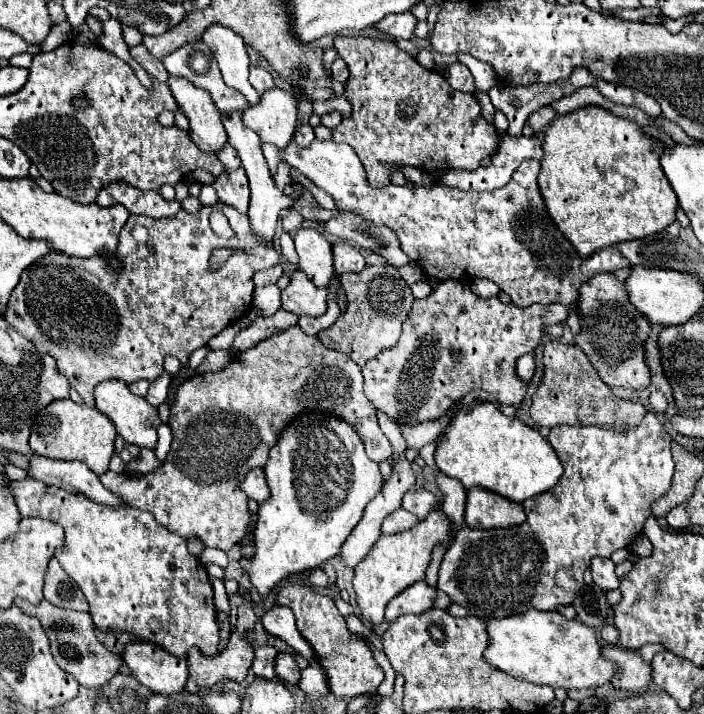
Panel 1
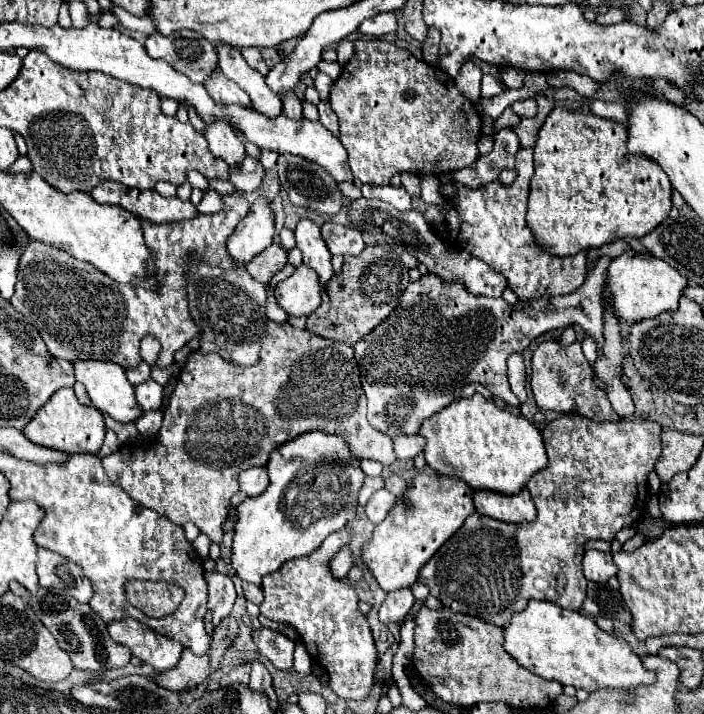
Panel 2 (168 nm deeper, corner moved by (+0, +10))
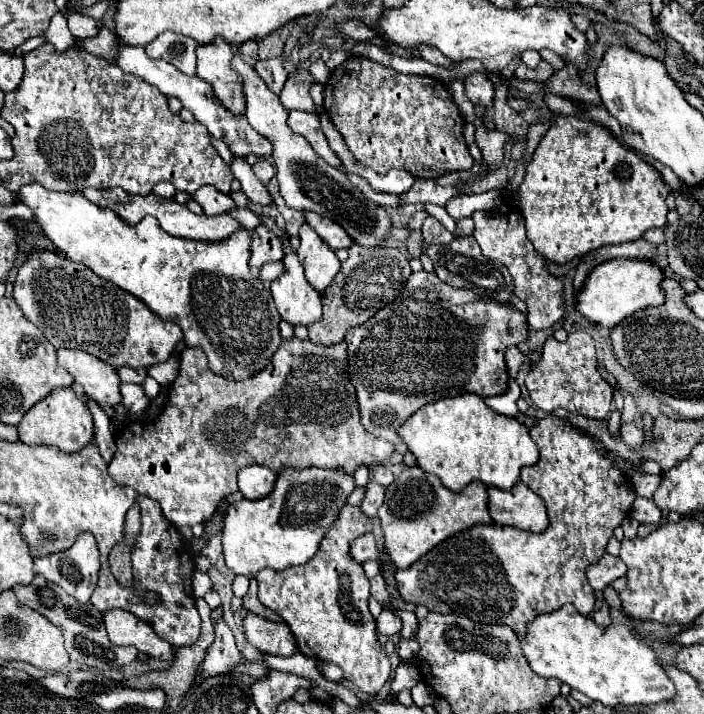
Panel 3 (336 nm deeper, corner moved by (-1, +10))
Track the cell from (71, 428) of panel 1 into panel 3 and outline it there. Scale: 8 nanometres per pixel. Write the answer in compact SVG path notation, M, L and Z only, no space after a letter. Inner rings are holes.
M54 389L50 397L44 397L34 405L28 415L18 425L20 441L26 445L46 445L46 447L58 447L64 453L82 451L94 437L94 423L92 415L86 407L86 403L70 389Z

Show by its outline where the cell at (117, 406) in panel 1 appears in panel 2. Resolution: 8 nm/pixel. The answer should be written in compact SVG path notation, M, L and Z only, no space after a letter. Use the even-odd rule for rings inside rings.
M79 359L73 363L75 369L75 379L85 385L93 405L101 413L109 413L115 421L119 423L133 423L143 411L135 401L133 395L133 385L125 377L125 369L117 363L107 363L107 361L93 361L93 359Z

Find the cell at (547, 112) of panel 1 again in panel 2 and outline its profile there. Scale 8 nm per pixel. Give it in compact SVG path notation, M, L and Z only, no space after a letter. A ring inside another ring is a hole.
M535 99L515 101L515 103L511 105L511 109L513 109L519 117L535 117L535 115L537 115L537 101L535 101Z

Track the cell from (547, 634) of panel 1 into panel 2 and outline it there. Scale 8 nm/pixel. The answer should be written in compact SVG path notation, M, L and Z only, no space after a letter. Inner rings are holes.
M533 599L525 611L513 615L505 627L505 651L535 675L589 693L597 689L635 691L639 685L653 685L655 681L655 673L643 667L641 657L625 639L605 633L591 617L561 609L549 601Z

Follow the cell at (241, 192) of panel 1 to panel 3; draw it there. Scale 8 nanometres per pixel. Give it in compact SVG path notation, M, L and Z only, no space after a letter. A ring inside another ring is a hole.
M258 159L258 163L252 165L252 169L254 169L256 177L262 181L262 185L268 185L270 179L276 175L276 169L268 159Z

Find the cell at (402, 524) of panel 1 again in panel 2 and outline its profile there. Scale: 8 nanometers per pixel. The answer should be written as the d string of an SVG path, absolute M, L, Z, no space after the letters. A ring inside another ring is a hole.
M387 489L375 491L373 497L369 499L369 503L365 505L365 513L367 513L367 517L371 519L371 523L379 525L379 523L385 519L385 515L391 511L393 501L395 501L395 495L389 493Z

